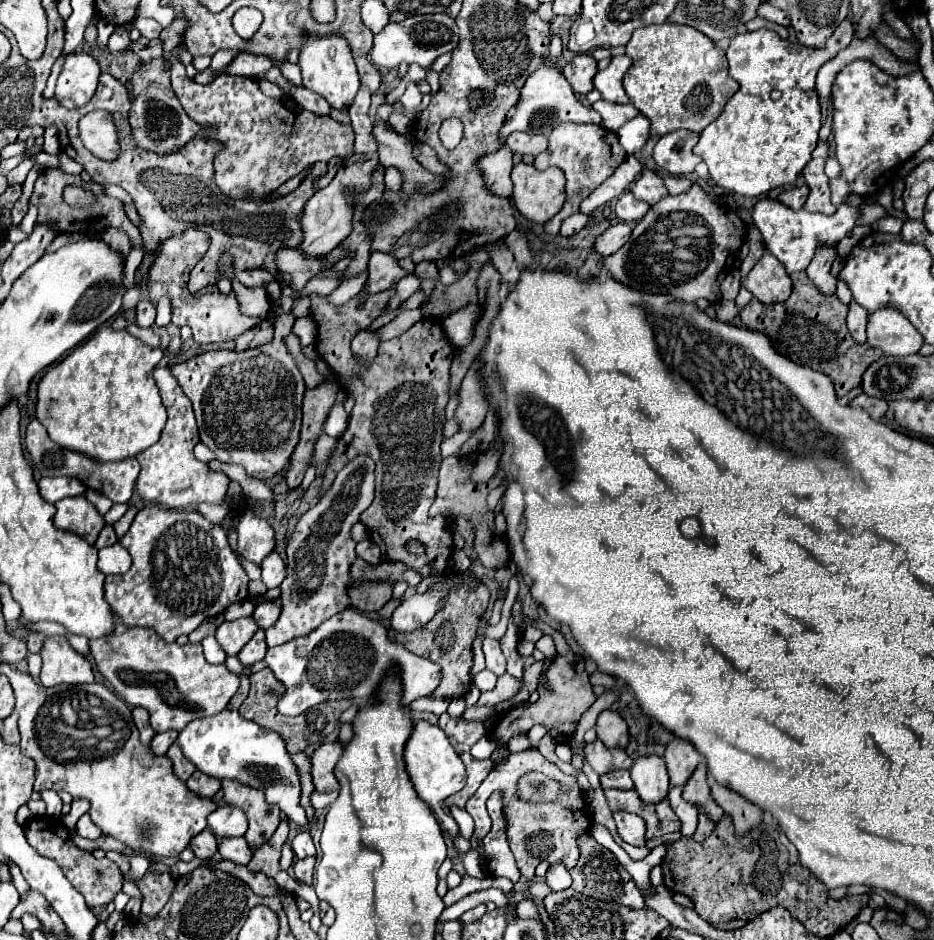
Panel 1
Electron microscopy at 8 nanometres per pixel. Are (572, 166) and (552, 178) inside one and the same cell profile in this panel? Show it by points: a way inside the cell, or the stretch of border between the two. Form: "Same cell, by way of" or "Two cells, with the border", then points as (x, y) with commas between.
Two cells, with the border (533, 164), (539, 171), (546, 171), (549, 167), (555, 166), (562, 169), (562, 172), (565, 174), (566, 201), (561, 211), (552, 218)

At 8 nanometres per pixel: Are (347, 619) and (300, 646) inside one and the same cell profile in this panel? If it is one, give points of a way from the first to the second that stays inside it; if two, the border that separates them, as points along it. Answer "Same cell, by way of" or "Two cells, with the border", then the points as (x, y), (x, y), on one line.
Same cell, by way of (338, 627), (319, 634)

